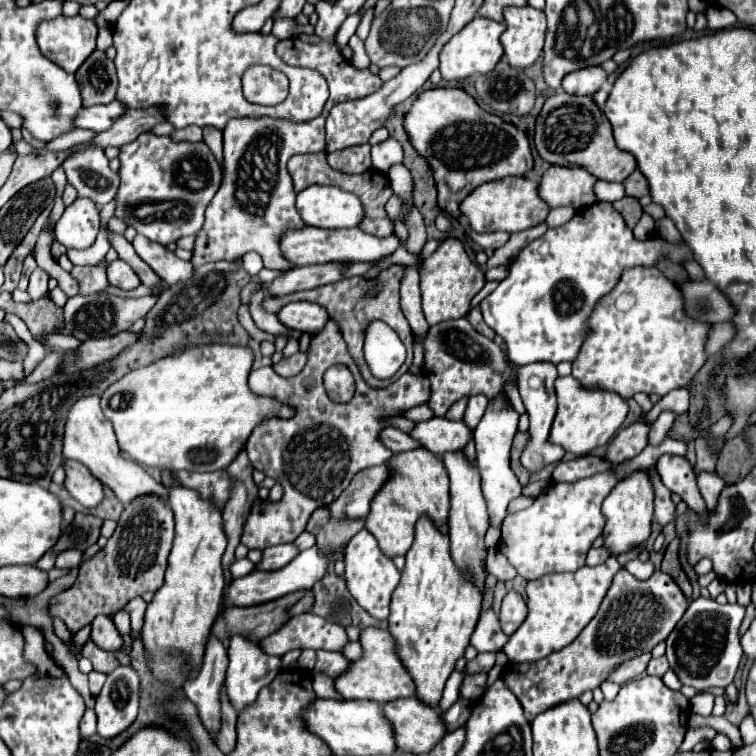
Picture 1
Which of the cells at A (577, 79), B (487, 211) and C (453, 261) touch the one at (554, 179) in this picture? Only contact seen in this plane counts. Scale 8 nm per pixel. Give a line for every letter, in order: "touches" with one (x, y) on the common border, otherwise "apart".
A: apart
B: touches (541, 197)
C: apart

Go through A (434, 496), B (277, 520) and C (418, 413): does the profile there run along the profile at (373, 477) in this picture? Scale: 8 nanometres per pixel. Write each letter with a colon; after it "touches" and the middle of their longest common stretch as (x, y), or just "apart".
A: touches (372, 499)
B: touches (351, 479)
C: apart

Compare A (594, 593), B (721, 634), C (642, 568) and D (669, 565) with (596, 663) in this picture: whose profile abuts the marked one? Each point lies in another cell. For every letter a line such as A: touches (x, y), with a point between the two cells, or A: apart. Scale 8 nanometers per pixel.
A: touches (578, 634)
B: touches (678, 620)
C: touches (636, 577)
D: touches (675, 582)

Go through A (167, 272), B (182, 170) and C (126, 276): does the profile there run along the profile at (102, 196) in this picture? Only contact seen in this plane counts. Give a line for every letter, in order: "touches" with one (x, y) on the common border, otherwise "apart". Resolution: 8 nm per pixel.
A: apart
B: touches (118, 185)
C: apart

